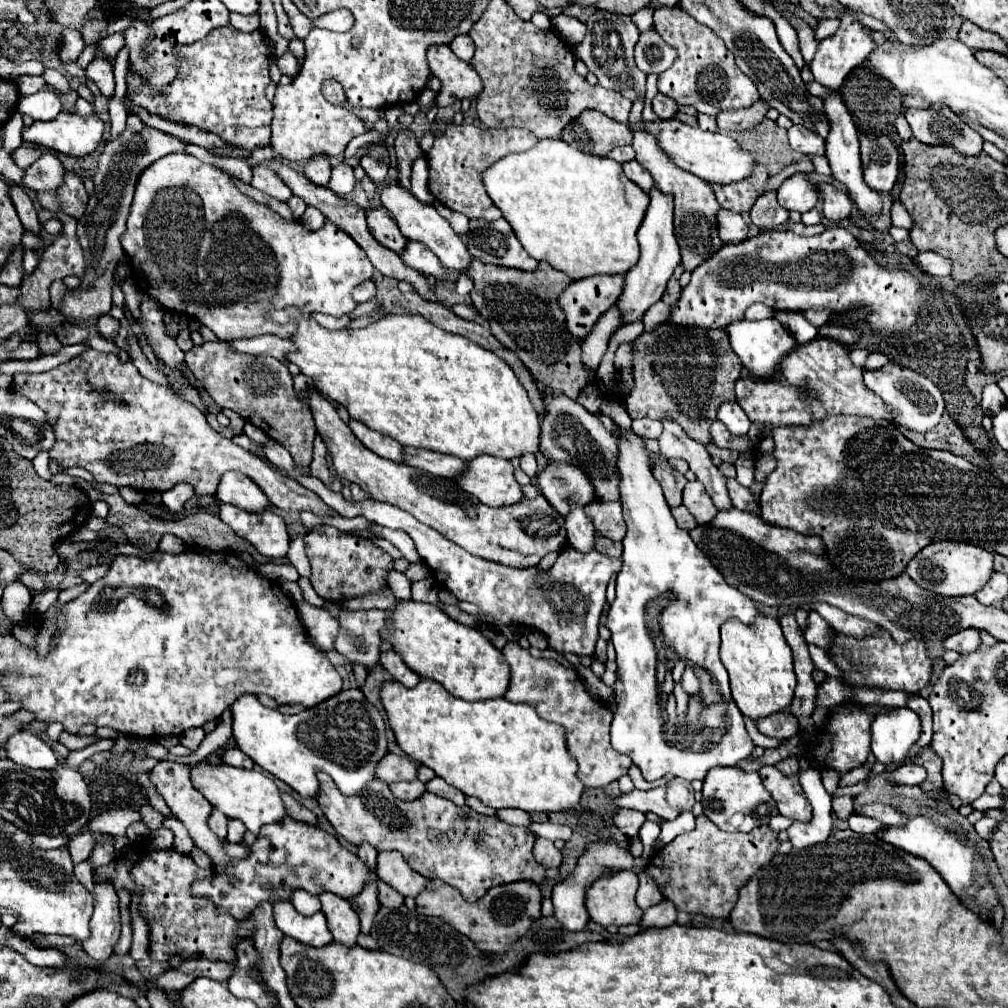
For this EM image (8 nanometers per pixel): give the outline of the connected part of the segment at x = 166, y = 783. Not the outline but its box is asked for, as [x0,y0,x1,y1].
[149,762,231,874]

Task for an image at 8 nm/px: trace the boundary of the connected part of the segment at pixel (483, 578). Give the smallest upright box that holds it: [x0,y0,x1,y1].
[265,442,621,656]

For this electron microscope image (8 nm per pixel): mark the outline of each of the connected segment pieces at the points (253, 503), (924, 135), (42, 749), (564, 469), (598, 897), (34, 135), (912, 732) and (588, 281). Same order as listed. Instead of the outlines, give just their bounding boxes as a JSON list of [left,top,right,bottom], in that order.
[[215,472,269,514],[905,108,983,156],[7,730,59,770],[537,462,595,516],[585,870,643,928],[23,112,105,158],[871,708,921,766],[559,274,625,338]]

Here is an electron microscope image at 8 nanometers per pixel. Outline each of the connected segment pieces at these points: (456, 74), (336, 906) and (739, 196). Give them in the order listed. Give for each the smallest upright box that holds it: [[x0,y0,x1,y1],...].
[[427,46,483,106],[319,892,359,948],[711,164,769,214]]

